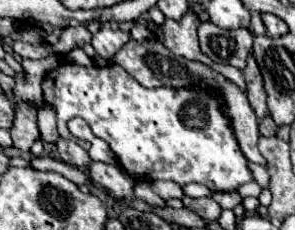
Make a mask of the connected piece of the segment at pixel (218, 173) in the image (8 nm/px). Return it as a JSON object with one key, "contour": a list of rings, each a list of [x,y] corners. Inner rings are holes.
{"contour":[[[61,64],[57,70],[49,72],[43,78],[43,98],[45,102],[55,106],[57,112],[57,128],[63,138],[69,138],[89,150],[89,142],[77,140],[69,128],[67,122],[73,116],[83,118],[93,134],[101,140],[105,140],[111,150],[117,156],[119,166],[133,178],[143,182],[155,182],[155,180],[171,180],[179,186],[187,186],[191,182],[207,186],[211,192],[233,192],[241,184],[253,180],[251,172],[247,170],[247,160],[243,152],[237,146],[237,140],[233,136],[233,130],[229,126],[229,120],[225,118],[221,104],[211,94],[205,94],[203,90],[187,90],[187,88],[143,88],[133,76],[129,76],[121,66],[91,66],[83,68],[79,64]]]}

